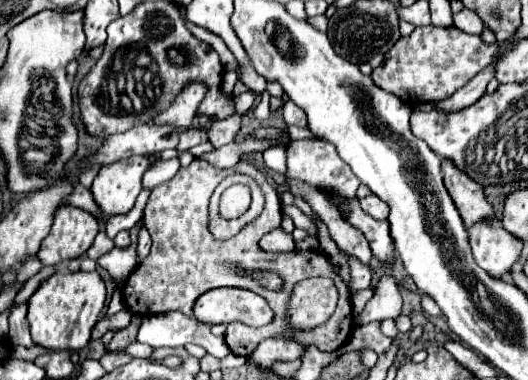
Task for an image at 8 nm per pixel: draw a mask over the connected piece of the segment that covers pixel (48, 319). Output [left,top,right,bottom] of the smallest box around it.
[29,273,105,351]

